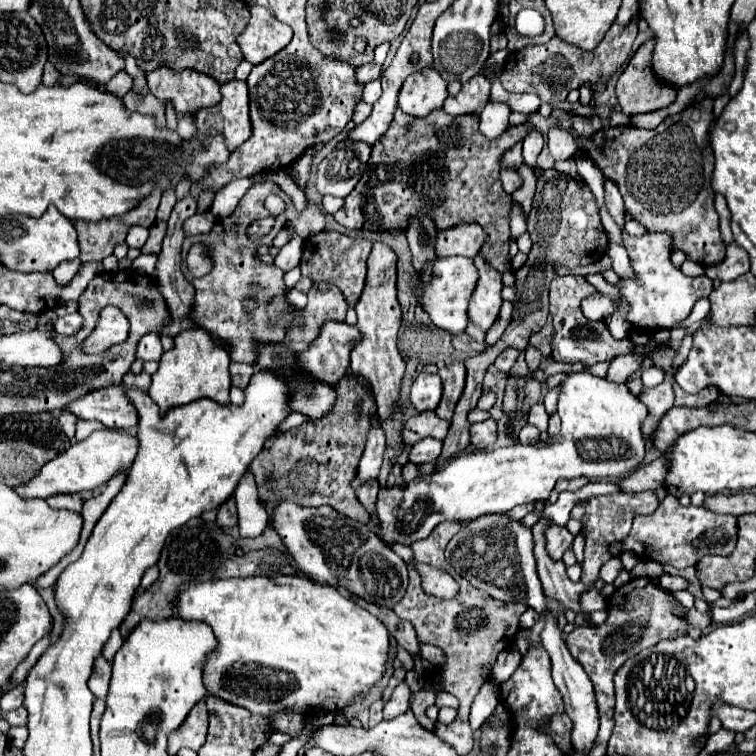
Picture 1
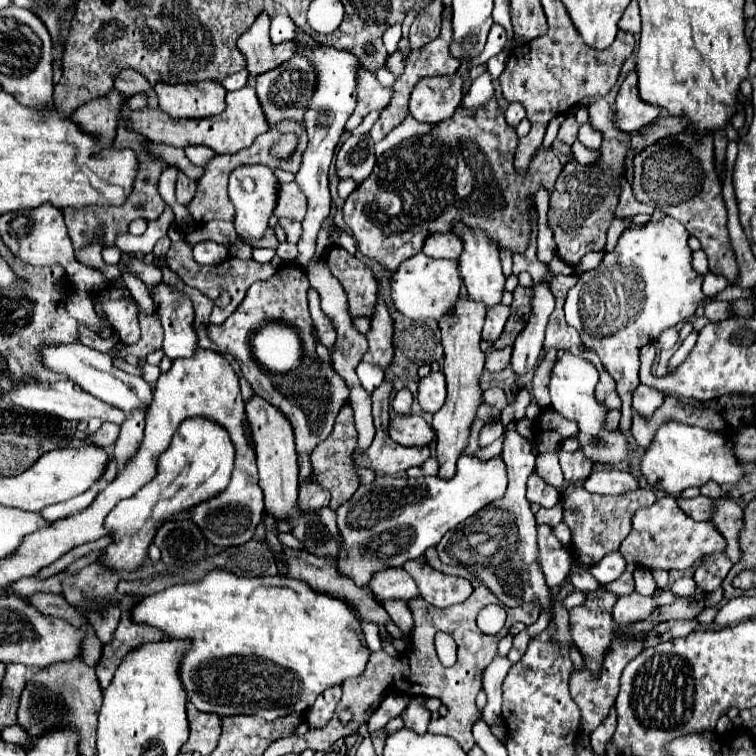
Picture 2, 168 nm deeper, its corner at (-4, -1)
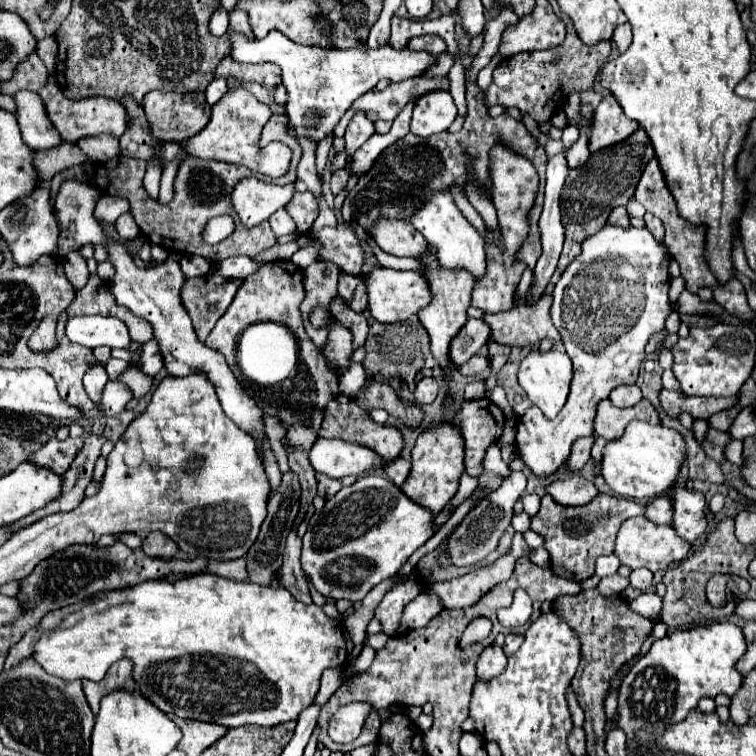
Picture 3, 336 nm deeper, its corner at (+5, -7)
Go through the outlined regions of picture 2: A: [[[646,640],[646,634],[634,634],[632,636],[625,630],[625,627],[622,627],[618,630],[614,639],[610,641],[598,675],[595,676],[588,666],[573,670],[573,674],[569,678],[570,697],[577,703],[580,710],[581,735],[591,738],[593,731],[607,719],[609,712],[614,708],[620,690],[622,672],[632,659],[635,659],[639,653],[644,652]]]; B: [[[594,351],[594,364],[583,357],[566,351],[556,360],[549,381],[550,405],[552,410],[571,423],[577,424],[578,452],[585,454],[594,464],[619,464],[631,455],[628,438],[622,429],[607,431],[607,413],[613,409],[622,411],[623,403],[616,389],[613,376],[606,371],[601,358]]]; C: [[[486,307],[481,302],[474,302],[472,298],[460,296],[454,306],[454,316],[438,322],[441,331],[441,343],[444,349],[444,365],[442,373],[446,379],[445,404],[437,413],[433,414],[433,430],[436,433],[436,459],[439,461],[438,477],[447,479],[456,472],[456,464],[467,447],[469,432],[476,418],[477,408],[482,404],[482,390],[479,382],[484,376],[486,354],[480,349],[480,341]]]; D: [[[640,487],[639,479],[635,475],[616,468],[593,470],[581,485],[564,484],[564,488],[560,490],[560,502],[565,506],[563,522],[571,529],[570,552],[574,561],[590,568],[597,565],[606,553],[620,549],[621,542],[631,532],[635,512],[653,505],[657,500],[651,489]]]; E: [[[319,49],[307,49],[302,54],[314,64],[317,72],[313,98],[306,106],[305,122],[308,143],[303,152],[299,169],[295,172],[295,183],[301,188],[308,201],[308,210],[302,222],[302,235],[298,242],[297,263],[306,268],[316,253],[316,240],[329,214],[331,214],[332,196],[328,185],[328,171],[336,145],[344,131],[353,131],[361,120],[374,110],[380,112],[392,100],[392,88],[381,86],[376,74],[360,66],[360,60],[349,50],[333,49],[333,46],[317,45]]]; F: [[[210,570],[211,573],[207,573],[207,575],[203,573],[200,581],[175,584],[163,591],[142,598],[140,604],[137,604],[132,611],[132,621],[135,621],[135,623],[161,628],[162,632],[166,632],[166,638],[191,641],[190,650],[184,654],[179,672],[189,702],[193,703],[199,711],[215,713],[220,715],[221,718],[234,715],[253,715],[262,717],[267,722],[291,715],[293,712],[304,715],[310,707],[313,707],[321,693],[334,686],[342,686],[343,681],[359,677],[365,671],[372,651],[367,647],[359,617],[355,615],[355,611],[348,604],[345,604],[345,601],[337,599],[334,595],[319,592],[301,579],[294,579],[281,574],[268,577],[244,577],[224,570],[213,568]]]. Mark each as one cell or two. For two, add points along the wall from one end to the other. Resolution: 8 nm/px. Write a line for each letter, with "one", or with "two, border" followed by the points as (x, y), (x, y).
A: one
B: two, border (594, 364), (599, 378), (594, 390), (594, 396), (608, 411)
C: one
D: two, border (580, 485), (589, 492), (612, 495), (639, 488)
E: two, border (360, 66), (355, 73), (355, 105), (344, 124), (344, 130)
F: one

